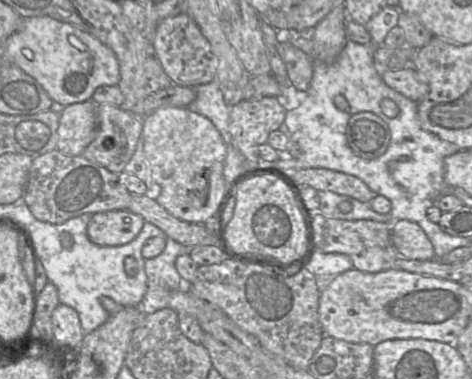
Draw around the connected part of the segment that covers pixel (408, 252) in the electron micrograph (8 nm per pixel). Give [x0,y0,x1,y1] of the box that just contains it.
[391,221,436,261]

